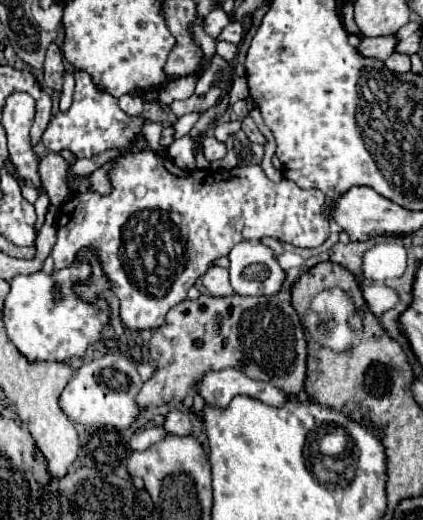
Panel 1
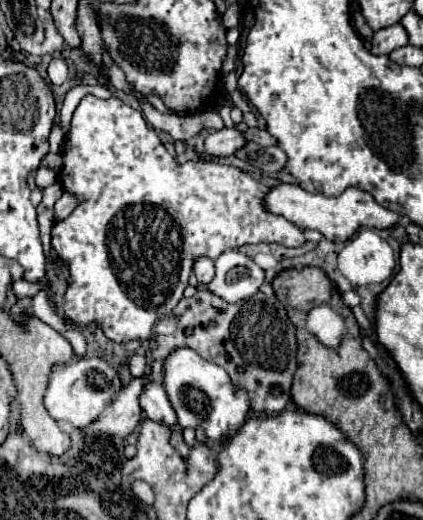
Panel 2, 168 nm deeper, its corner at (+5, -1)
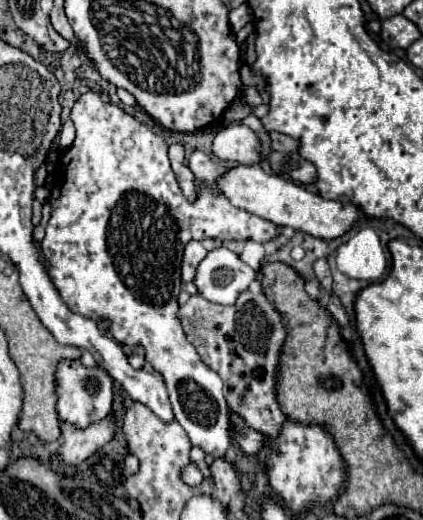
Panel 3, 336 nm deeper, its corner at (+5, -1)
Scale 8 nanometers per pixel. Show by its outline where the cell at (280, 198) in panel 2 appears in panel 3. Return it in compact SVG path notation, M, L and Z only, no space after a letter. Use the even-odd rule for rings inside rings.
M234 166L228 168L218 180L218 190L240 210L246 210L254 216L260 216L276 226L292 226L294 230L312 234L316 238L332 240L350 230L350 226L360 218L360 210L350 202L326 200L320 194L314 194L290 180L284 180L276 174L264 172L260 166Z

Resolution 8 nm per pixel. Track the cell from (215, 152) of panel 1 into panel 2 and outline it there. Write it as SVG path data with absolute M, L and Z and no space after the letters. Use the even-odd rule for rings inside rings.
M222 128L206 138L206 152L216 158L226 158L232 156L234 150L242 148L244 144L246 140L238 128Z

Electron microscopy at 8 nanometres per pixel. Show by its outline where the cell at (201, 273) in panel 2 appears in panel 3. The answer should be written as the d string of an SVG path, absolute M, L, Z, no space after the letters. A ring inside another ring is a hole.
M190 240L184 248L184 258L182 258L182 282L192 282L194 280L194 270L198 266L198 262L202 262L202 258L208 254L208 250L204 248L202 242L198 240Z

